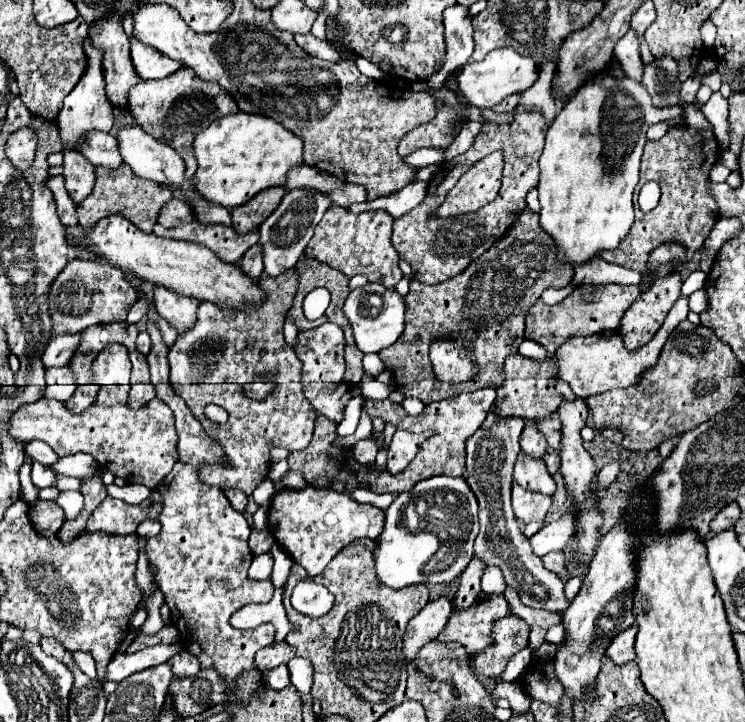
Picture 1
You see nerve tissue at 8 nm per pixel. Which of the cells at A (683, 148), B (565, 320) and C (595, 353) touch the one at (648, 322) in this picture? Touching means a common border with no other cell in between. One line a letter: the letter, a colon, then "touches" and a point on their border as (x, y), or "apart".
A: touches (666, 275)
B: touches (627, 309)
C: touches (652, 337)

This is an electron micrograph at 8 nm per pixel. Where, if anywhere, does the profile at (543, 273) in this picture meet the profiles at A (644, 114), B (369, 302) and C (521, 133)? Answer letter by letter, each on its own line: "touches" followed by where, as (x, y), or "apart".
A: touches (554, 242)
B: touches (403, 328)
C: touches (473, 260)

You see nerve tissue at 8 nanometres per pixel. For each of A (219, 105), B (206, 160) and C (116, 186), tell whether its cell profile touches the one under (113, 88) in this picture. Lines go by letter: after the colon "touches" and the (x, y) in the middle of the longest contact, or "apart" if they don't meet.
A: touches (129, 92)
B: apart
C: apart

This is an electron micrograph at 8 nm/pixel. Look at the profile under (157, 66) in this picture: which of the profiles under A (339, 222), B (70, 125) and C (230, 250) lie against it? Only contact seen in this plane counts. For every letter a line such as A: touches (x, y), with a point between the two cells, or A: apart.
A: apart
B: apart
C: apart

